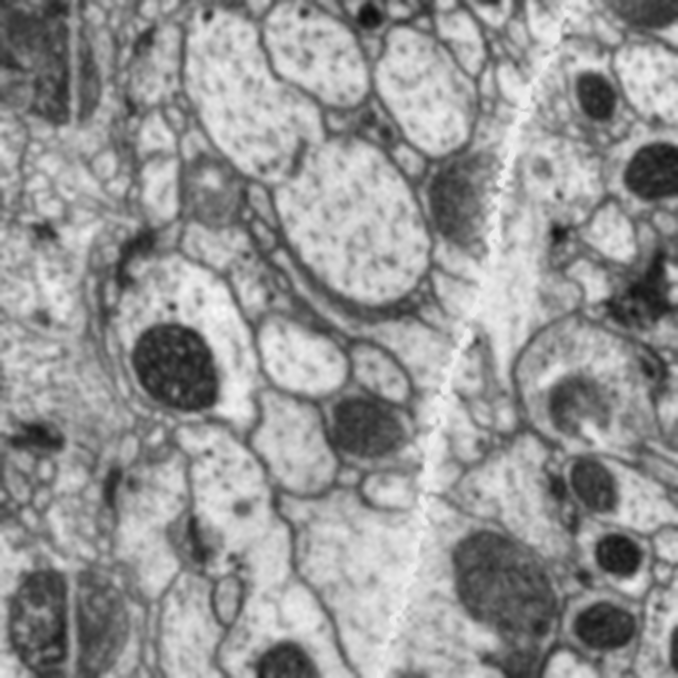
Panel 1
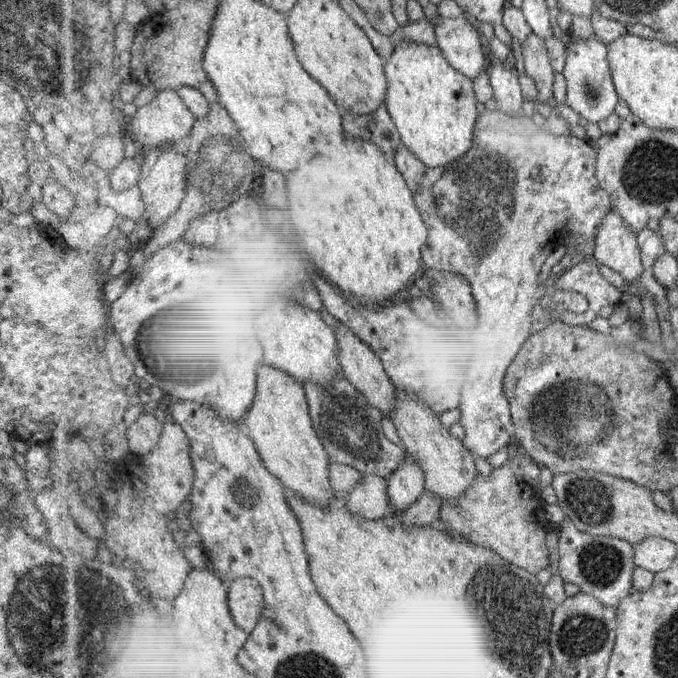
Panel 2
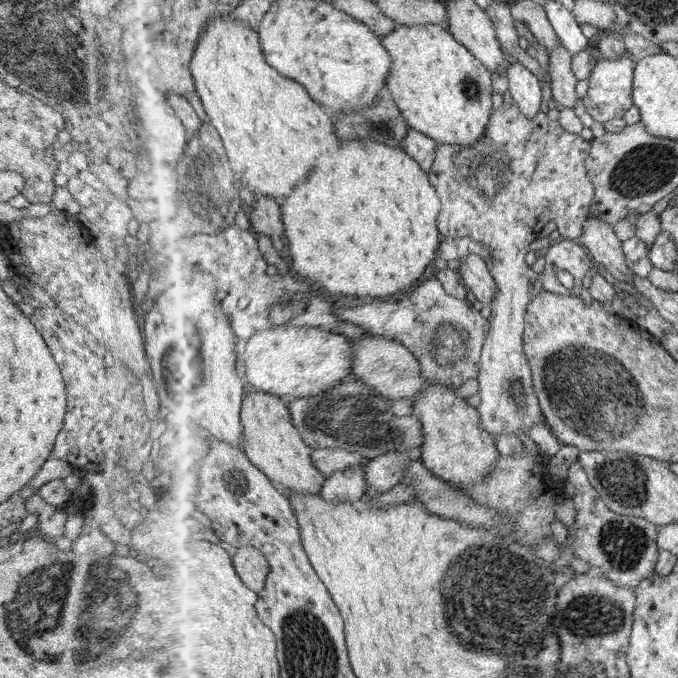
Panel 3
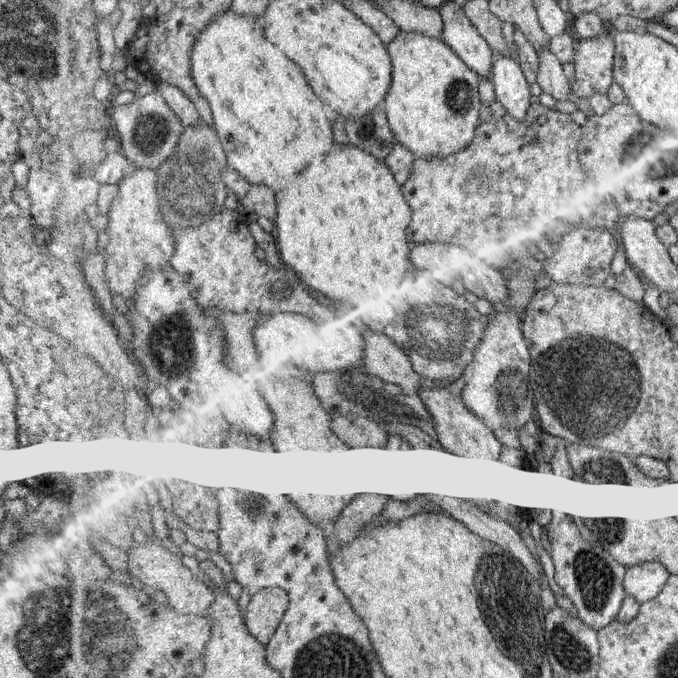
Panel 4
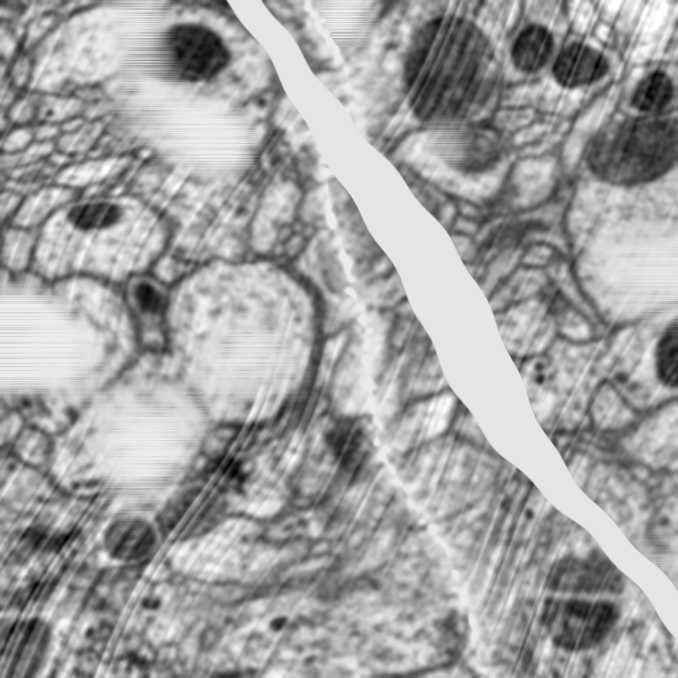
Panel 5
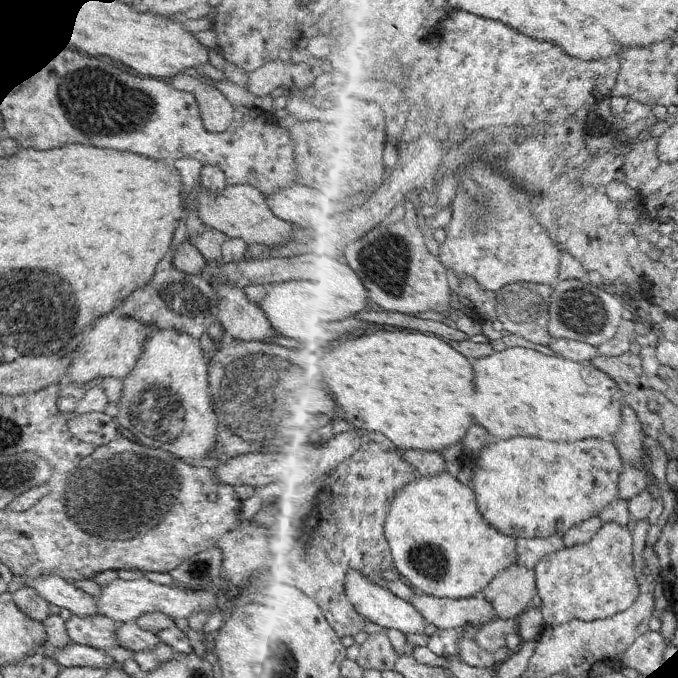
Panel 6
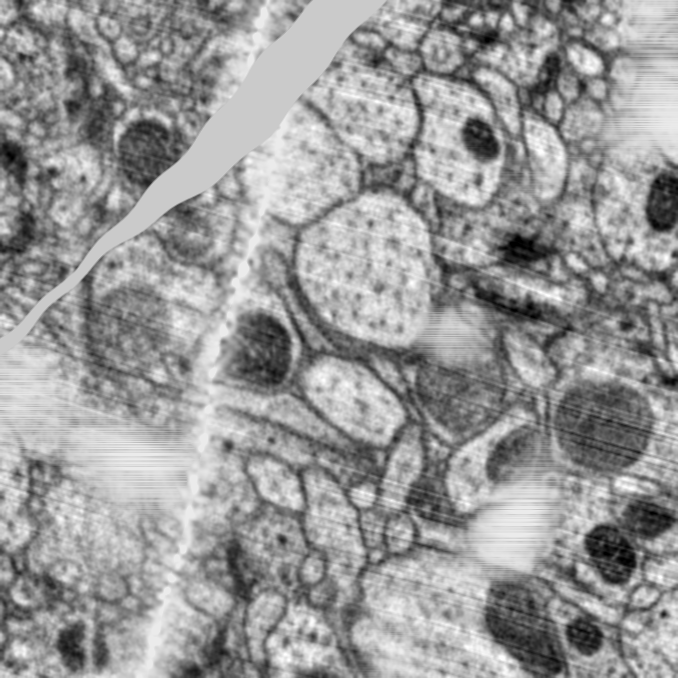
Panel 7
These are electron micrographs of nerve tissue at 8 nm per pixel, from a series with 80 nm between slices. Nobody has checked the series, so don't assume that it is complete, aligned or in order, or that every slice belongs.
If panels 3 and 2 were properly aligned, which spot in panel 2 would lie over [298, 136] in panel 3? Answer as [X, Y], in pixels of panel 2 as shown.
[314, 135]

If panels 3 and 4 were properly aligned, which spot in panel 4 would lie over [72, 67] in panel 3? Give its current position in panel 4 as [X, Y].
[42, 48]

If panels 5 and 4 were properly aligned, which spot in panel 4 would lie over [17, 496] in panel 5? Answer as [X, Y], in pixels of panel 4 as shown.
[196, 5]

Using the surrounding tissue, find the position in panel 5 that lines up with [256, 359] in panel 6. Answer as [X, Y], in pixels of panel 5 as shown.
[370, 264]

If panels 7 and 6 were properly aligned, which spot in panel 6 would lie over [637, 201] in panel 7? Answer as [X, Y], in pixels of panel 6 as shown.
[290, 637]

